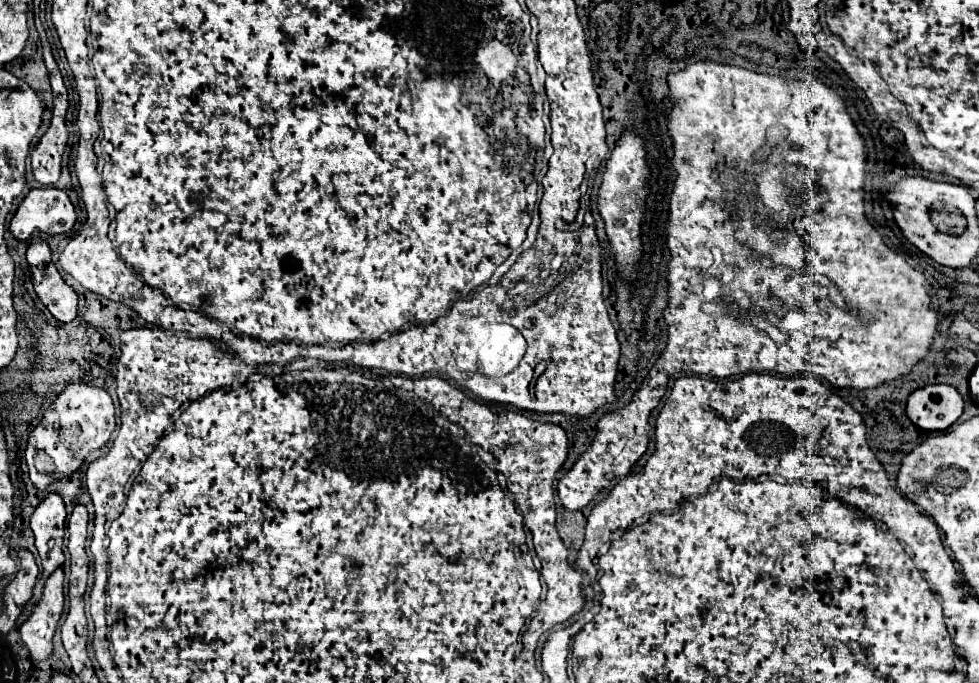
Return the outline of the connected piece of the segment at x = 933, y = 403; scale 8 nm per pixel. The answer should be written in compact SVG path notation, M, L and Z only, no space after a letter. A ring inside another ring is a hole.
M927 385L909 395L907 415L923 431L945 431L963 413L963 397L951 385Z

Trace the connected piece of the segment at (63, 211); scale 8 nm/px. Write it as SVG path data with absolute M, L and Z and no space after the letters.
M55 187L33 189L17 213L11 219L11 235L19 241L27 241L35 231L47 235L69 233L77 221L75 207L69 195Z

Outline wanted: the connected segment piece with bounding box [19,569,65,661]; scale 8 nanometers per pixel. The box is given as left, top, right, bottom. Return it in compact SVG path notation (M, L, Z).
M57 569L49 579L45 579L41 601L19 629L21 639L35 661L49 659L53 653L53 633L63 615L63 603L63 571Z

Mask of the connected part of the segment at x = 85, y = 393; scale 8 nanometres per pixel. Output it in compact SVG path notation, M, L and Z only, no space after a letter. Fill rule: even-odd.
M71 383L67 389L53 401L51 409L45 413L41 425L33 429L27 443L27 467L33 467L33 483L53 483L69 479L75 471L79 471L91 451L97 451L107 445L111 433L115 429L115 407L105 389L93 385L77 385ZM35 451L45 451L57 465L55 475L39 475L35 469Z

